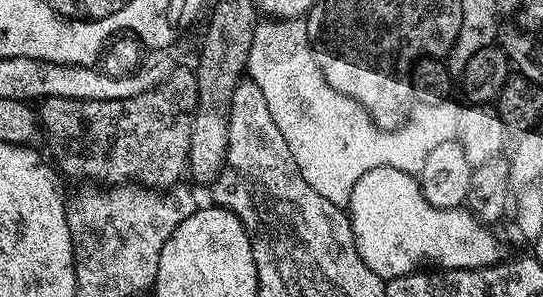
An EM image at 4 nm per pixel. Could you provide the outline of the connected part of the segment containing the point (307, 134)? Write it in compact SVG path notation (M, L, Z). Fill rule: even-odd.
M300 19L261 20L250 43L246 73L258 91L262 91L274 124L282 131L282 139L286 139L286 147L290 147L298 171L302 171L302 179L306 179L322 199L347 206L352 185L360 175L383 165L418 175L426 163L426 155L430 155L434 147L456 140L458 105L449 99L432 103L436 105L417 104L399 129L385 131L377 127L359 103L326 83L304 23Z

